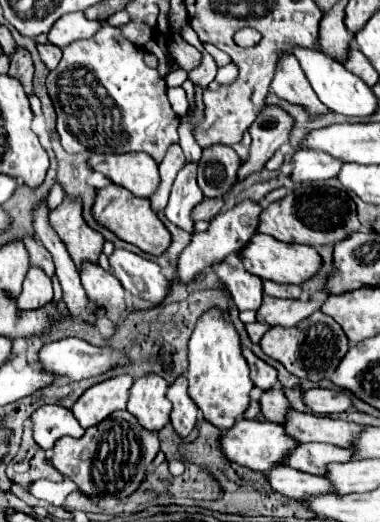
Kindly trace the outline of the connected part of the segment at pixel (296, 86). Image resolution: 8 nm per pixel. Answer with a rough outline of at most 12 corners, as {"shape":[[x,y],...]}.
{"shape":[[282,52],[270,90],[314,114],[326,112],[298,60]]}

